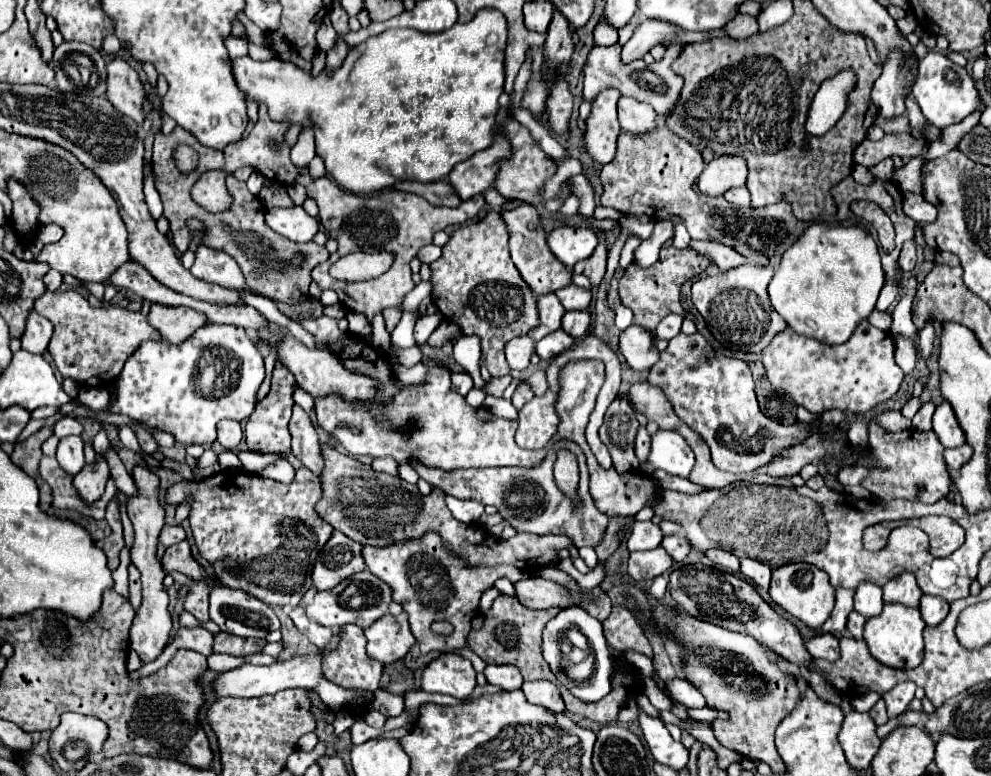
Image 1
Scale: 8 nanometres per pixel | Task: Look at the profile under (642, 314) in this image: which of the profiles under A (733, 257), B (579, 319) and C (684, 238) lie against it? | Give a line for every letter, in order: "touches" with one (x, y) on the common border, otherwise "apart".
A: touches (702, 254)
B: apart
C: touches (680, 249)

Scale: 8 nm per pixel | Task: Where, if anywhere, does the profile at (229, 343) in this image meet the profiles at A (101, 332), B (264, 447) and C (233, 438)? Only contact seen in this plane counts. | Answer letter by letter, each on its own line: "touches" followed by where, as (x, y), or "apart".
A: touches (133, 353)
B: touches (252, 411)
C: touches (220, 421)

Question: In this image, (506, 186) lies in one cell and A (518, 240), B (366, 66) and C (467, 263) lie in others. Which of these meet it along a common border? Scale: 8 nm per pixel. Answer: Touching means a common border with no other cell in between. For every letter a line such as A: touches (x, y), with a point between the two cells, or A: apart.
A: touches (528, 203)
B: touches (495, 117)
C: apart

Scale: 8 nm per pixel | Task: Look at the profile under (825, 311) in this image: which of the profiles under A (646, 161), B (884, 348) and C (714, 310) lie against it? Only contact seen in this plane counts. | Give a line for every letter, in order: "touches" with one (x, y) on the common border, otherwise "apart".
A: touches (788, 247)
B: touches (824, 341)
C: touches (771, 302)

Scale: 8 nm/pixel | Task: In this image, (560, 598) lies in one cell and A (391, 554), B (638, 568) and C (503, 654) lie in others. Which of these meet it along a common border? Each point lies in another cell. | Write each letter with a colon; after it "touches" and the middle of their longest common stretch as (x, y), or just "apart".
A: touches (520, 578)
B: apart
C: touches (534, 608)

